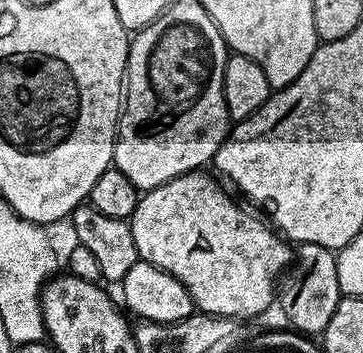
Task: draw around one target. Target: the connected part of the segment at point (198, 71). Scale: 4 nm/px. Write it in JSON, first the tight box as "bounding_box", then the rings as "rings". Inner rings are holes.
{"bounding_box":[113,16,231,192],"rings":[[[183,16],[183,26],[165,24],[159,32],[153,23],[149,48],[141,48],[141,56],[153,62],[153,75],[148,85],[165,102],[141,102],[143,90],[124,90],[121,120],[117,124],[117,143],[113,149],[113,166],[138,192],[154,190],[167,180],[175,180],[192,170],[208,167],[225,143],[231,119],[223,96],[223,84],[213,88],[217,72],[217,56],[209,44],[213,40],[191,32],[191,20]],[[165,30],[175,30],[165,38]],[[167,120],[171,122],[171,138],[167,136]]]}

